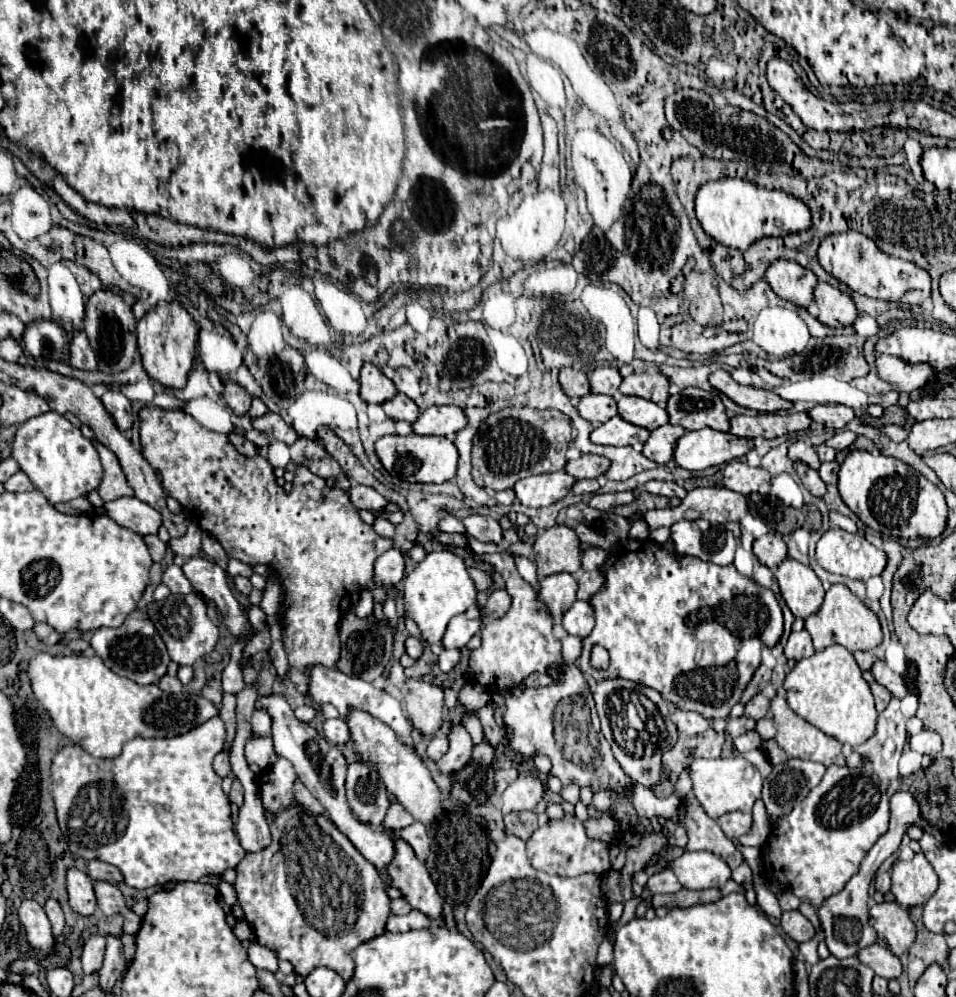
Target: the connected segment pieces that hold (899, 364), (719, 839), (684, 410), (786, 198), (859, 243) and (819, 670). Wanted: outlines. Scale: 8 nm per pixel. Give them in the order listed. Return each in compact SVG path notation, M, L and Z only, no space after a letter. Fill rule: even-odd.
M879 354L877 356L877 374L883 380L893 384L893 388L901 394L899 406L907 408L909 392L919 386L925 386L935 376L935 370L927 362L911 364L911 362L905 362L903 358L897 358L897 356Z
M689 792L681 800L681 808L685 810L683 824L689 834L685 850L709 850L721 856L729 864L729 868L737 868L743 862L741 852L735 848L735 844L729 838L725 838L719 824L713 818L705 816L705 810L701 808L701 804L697 804L693 792Z
M685 388L667 402L671 424L679 424L685 430L701 430L705 426L729 432L727 410L719 398L719 392L707 392L701 388Z
M721 178L707 182L699 188L695 200L695 212L703 230L715 238L719 244L729 248L745 250L753 242L765 236L787 236L801 232L811 224L811 212L805 202L783 192L783 190L765 190L753 182L741 178ZM777 200L777 206L771 206Z
M855 230L837 236L827 236L819 246L819 264L837 280L847 284L853 292L871 298L913 306L913 304L923 304L931 296L929 272L917 268L917 264L913 264L911 260L901 260L897 256L889 256L881 252L873 240L869 240L867 236Z
M829 646L823 652L799 660L785 678L785 690L787 702L795 714L841 744L859 746L875 734L877 710L873 694L863 680L853 654L843 646Z

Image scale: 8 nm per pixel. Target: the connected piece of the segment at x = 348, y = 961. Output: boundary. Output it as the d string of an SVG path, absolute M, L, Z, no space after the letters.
M289 806L279 812L271 824L271 834L271 846L261 852L247 854L235 868L237 882L233 886L245 912L245 920L255 932L255 940L273 950L279 960L289 960L297 974L307 976L313 968L325 966L349 980L353 976L351 950L385 932L389 896L385 894L381 874L361 856L361 852L357 852L357 848L335 828L335 824L323 820L321 816L313 816L303 806Z

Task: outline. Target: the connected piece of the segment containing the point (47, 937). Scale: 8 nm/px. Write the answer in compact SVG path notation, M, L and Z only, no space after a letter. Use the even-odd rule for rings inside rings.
M25 900L19 908L19 920L25 928L29 946L39 954L51 954L55 948L55 936L51 932L51 924L43 906L35 900Z

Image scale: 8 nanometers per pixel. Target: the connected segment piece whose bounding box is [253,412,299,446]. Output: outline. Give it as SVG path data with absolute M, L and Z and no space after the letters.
M267 412L259 418L255 418L253 428L267 434L269 440L273 440L273 442L279 440L279 442L285 442L287 446L291 446L299 438L299 434L289 424L285 424L279 414L273 414L273 412Z

